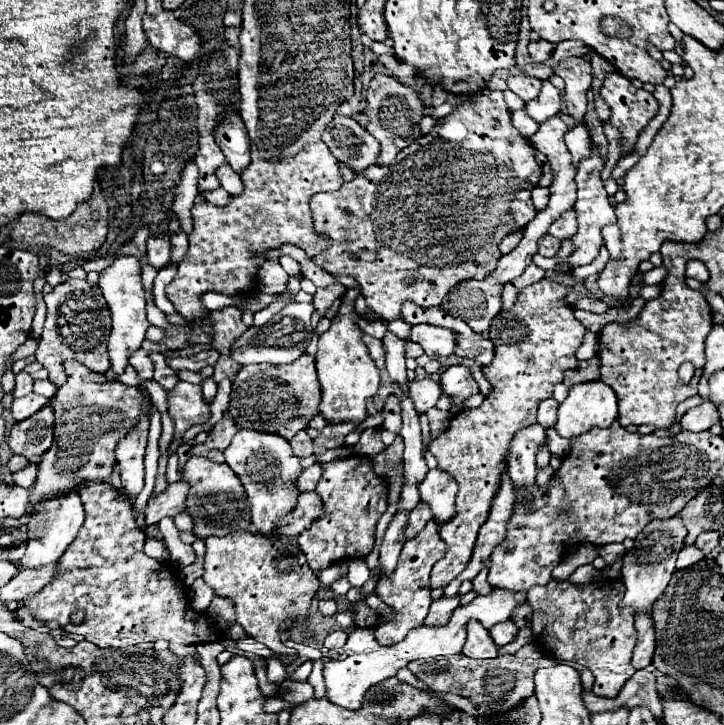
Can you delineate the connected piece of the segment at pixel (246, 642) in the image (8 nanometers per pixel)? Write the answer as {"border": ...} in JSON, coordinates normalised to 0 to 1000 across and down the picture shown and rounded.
{"border":[[[331,881],[331,884],[326,884],[326,892],[337,901],[343,901],[343,903],[356,903],[356,906],[365,906],[365,909],[376,906],[373,895],[354,881]]]}

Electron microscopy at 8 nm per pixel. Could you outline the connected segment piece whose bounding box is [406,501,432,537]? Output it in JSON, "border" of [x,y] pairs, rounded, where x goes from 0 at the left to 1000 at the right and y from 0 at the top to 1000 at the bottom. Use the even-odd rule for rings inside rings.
{"border":[[[580,691],[575,697],[575,702],[566,708],[566,721],[564,721],[564,730],[561,730],[561,741],[572,741],[575,735],[583,732],[583,727],[588,724],[588,719],[597,716],[597,708],[594,708],[594,699]]]}

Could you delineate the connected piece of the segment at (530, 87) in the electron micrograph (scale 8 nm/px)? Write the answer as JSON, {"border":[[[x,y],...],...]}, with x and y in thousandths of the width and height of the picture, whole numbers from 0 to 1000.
{"border":[[[715,103],[715,106],[704,106],[702,112],[702,123],[710,126],[713,131],[718,131],[724,139],[735,139],[743,134],[749,112],[732,103]]]}

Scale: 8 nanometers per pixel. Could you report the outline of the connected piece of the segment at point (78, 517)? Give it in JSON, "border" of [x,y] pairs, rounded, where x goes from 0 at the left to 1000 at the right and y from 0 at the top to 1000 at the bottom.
{"border":[[[99,674],[99,680],[83,680],[83,686],[66,686],[66,691],[55,691],[55,699],[72,699],[69,705],[44,708],[39,710],[39,754],[36,766],[30,771],[30,785],[41,782],[61,782],[69,777],[77,777],[94,752],[105,743],[105,735],[110,724],[116,721],[116,699],[108,683],[108,674]]]}

